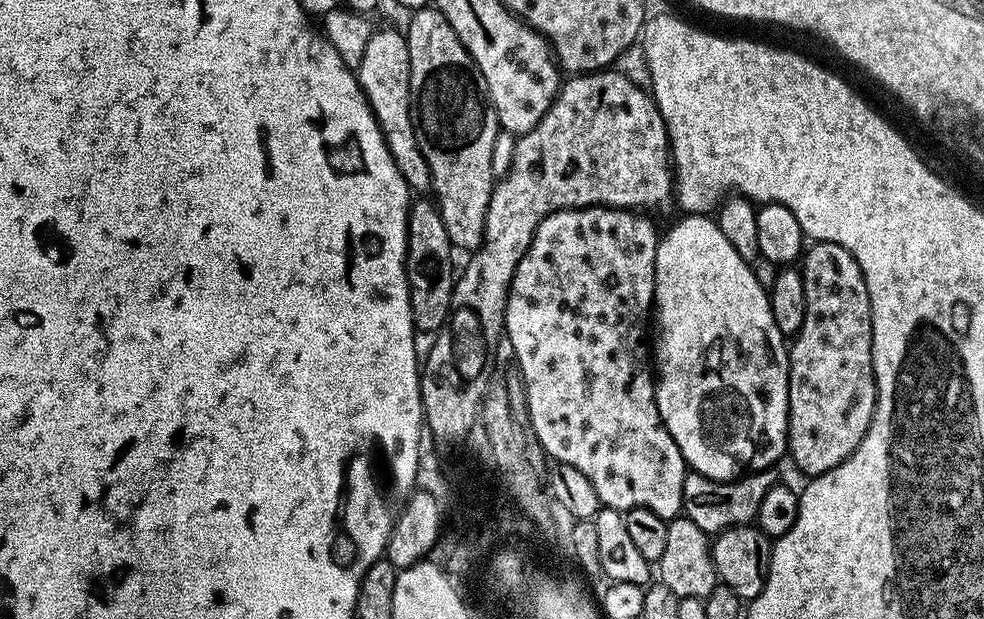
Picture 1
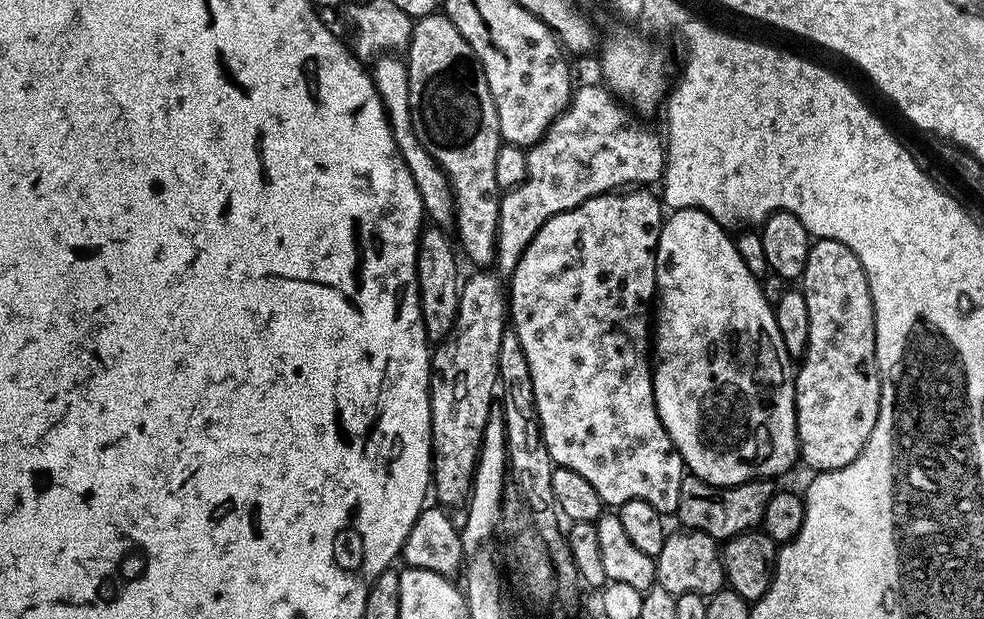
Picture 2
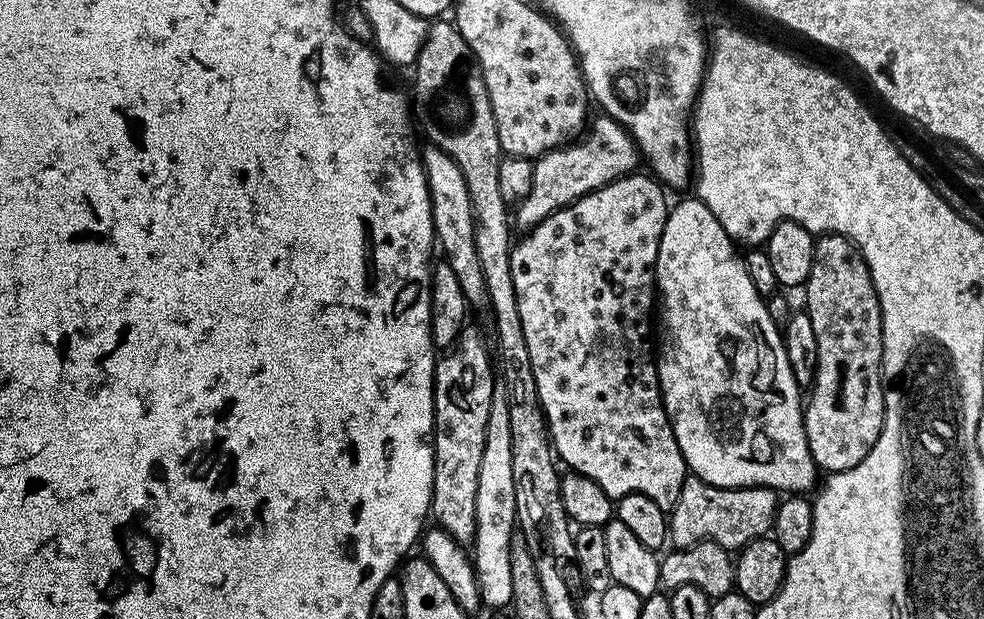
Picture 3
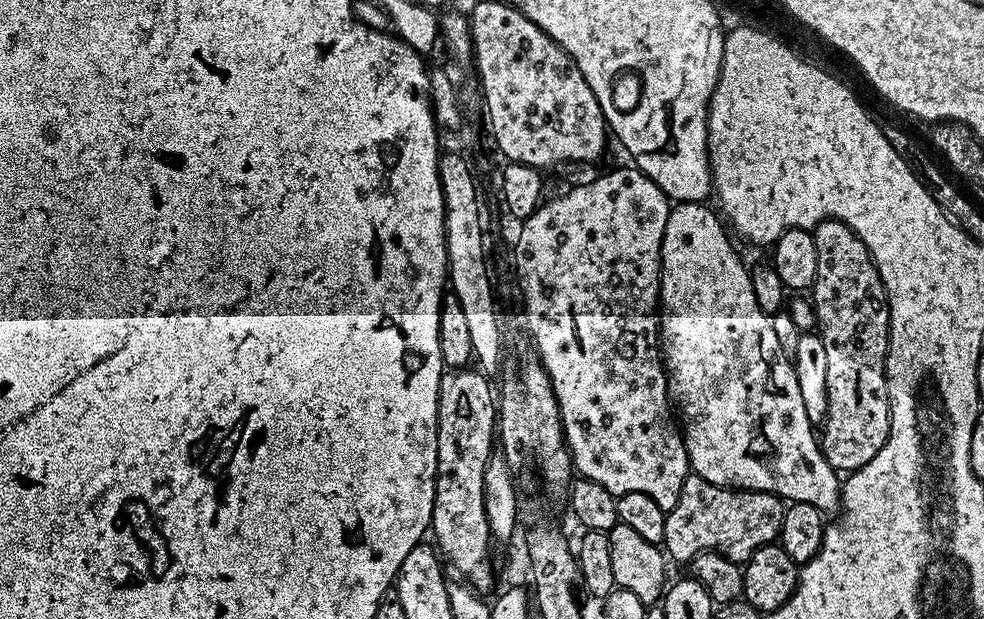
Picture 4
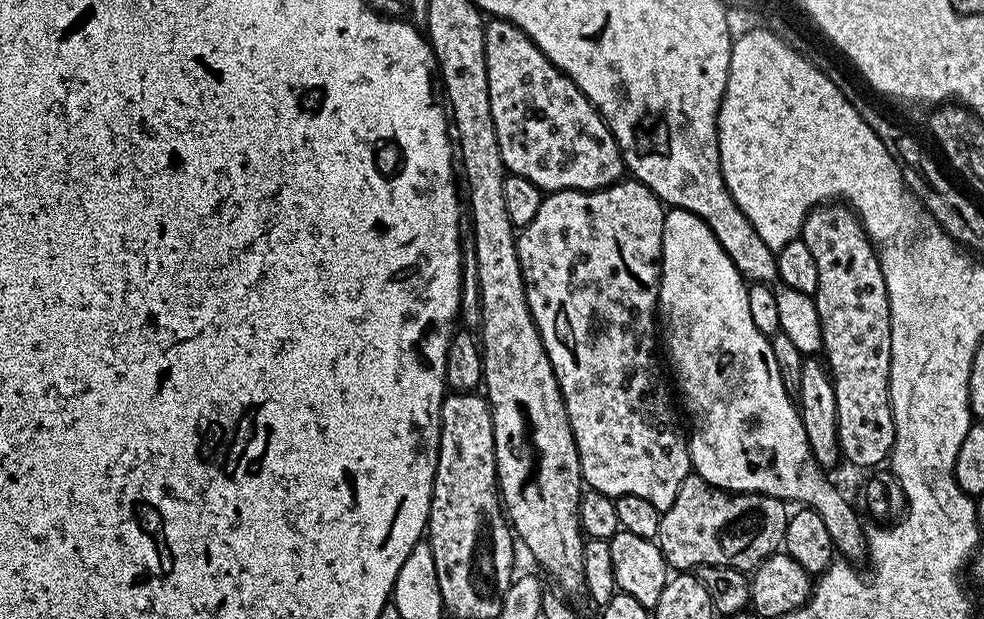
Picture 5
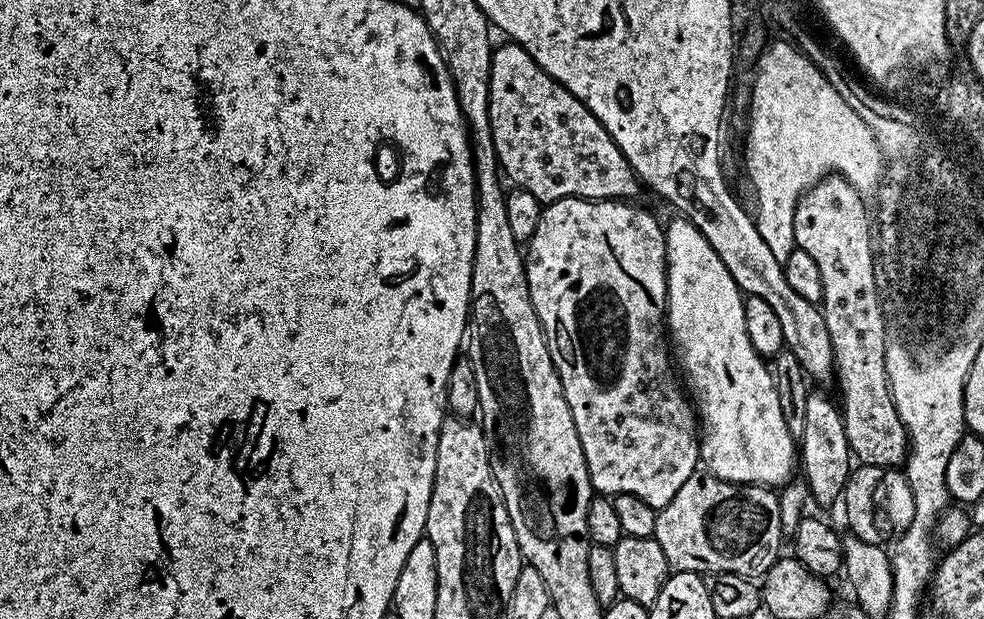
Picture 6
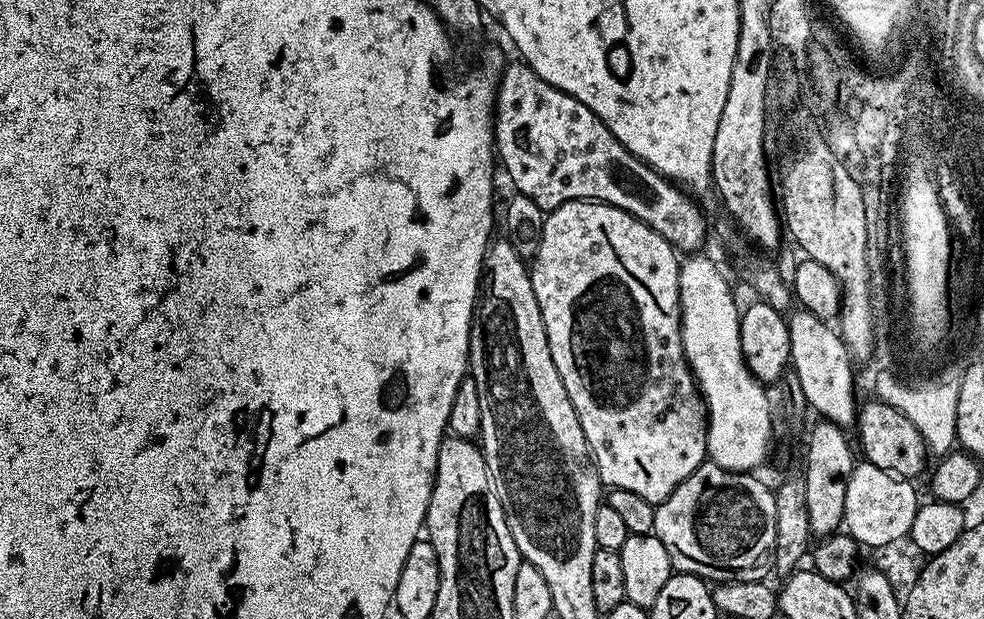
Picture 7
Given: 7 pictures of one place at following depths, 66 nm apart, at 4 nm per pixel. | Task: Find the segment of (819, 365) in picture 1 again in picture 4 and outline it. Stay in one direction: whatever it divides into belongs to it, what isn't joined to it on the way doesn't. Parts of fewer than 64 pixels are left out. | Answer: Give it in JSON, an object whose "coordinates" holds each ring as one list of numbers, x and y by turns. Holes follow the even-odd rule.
{"coordinates":[[824,220,814,229,812,237,814,238,814,250,818,250,818,274,816,275,816,281,812,283,810,289,810,303,812,309,816,311,815,331,822,338,822,346,826,346,826,398,828,399,828,413,824,419,822,431,819,433,818,439,826,462,830,462,830,466,836,469,837,473,851,474,857,472,862,466,866,466,866,462,870,462,870,458,874,458,874,454,878,454,878,450,882,450,882,446,890,434,888,375,884,373,884,363,888,357,888,327,890,326,888,295,884,289,882,278,876,269,876,264,872,260,870,250,860,241,858,234,854,234,854,230,850,230,850,226,846,226,837,220]]}

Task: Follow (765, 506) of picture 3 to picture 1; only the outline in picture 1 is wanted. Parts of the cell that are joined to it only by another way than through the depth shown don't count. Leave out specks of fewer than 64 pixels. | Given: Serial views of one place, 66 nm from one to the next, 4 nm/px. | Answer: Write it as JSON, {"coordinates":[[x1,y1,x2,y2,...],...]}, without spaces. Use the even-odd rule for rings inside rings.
{"coordinates":[[775,467,764,468,760,472,749,472,734,480,711,480,700,472,689,471,682,486,683,515,691,518,694,526,702,526,702,530,709,534,719,534,727,528,736,528,739,524,752,524,758,514,758,506,762,506,766,490,770,490,778,482,776,471]]}

